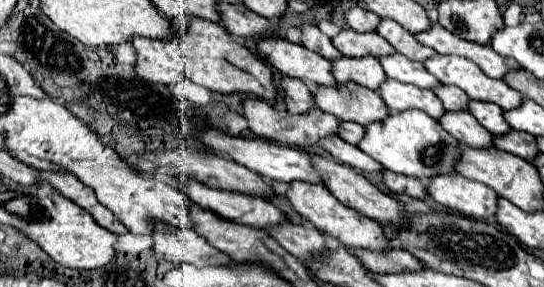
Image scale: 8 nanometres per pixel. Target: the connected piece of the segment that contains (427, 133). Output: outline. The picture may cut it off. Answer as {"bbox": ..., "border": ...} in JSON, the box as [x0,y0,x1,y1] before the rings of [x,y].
{"bbox":[359,109,461,183],"border":[[[409,109],[405,113],[395,113],[381,123],[371,123],[365,127],[365,137],[359,149],[379,161],[385,169],[393,173],[403,173],[407,177],[419,177],[423,183],[437,175],[455,173],[455,165],[461,157],[461,145],[451,137],[433,117],[419,109]]]}

